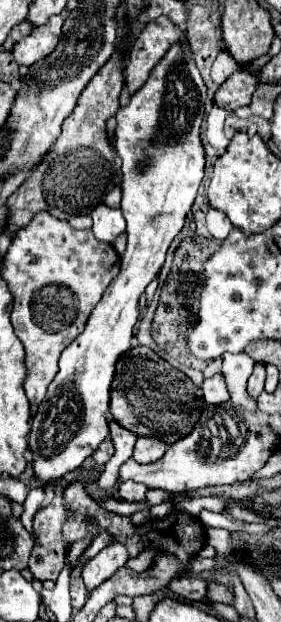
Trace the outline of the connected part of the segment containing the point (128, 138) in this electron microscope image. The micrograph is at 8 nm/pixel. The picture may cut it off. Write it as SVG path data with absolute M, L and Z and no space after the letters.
M186 40L178 42L178 44L172 44L172 48L168 48L168 52L164 54L164 60L160 60L160 64L156 64L156 68L152 70L152 76L146 80L146 84L136 90L132 96L130 96L130 102L126 106L120 106L118 112L116 112L116 130L114 130L114 146L116 146L116 152L122 160L122 214L126 218L126 232L128 232L128 248L120 260L120 274L112 280L112 284L108 286L108 290L104 292L102 300L96 304L96 308L92 310L90 314L90 320L84 328L84 332L80 332L76 336L76 340L72 340L72 344L62 352L60 356L60 370L56 374L56 378L50 382L48 386L48 392L46 392L46 400L38 404L38 410L36 410L36 416L32 418L32 432L30 432L30 450L34 454L34 476L36 476L36 482L40 486L48 486L52 484L54 480L60 480L64 474L72 472L72 470L78 470L80 464L94 454L94 450L98 448L98 444L102 440L106 440L108 436L108 404L110 404L110 384L112 384L112 376L116 372L116 360L126 352L130 350L130 344L132 344L132 328L136 326L138 322L138 298L140 294L146 290L146 286L152 282L152 278L160 272L162 264L164 264L164 256L166 256L166 250L170 246L170 242L174 240L174 236L182 230L184 226L184 220L186 220L186 214L190 212L192 208L192 202L196 198L196 192L198 192L198 186L204 178L204 148L202 148L202 142L200 142L200 124L204 120L204 102L206 102L206 86L202 82L202 76L196 68L196 62L194 62L194 54L190 50L184 50L186 46Z

